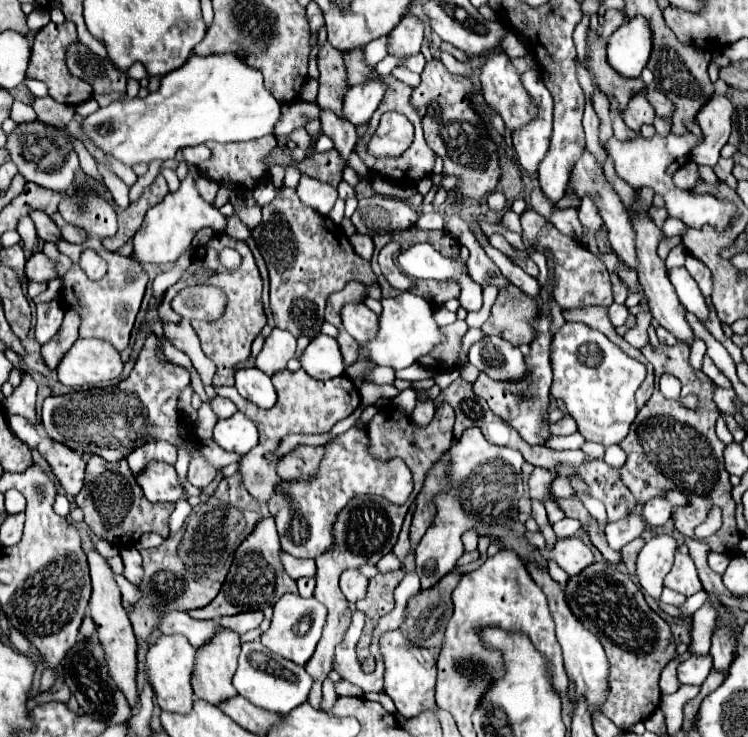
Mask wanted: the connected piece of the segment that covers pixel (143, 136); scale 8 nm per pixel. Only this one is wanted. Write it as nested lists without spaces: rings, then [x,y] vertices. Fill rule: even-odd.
[[[224,52],[210,56],[192,54],[184,66],[162,76],[162,84],[156,92],[150,92],[146,98],[124,98],[98,108],[94,114],[84,118],[82,130],[104,154],[114,156],[128,168],[134,168],[136,164],[150,164],[154,160],[172,160],[178,150],[210,140],[226,144],[262,138],[272,134],[278,118],[280,102],[264,88],[260,70],[250,68],[242,58],[238,58],[238,54]]]

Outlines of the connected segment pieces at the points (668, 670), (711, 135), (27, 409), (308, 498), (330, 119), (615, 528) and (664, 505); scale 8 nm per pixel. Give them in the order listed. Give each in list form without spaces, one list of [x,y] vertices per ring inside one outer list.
[[[688,650],[676,660],[670,661],[670,664],[662,670],[662,676],[660,676],[660,690],[662,694],[672,694],[678,690],[678,678],[676,678],[676,668],[680,662],[684,662],[690,657]]]
[[[714,94],[696,114],[696,122],[700,124],[702,132],[706,134],[704,144],[700,144],[692,160],[696,164],[706,164],[706,166],[716,166],[720,158],[722,146],[728,142],[730,136],[730,118],[732,118],[732,104],[726,96]]]
[[[26,374],[20,382],[20,386],[12,392],[12,396],[4,402],[8,414],[18,414],[26,418],[32,426],[38,426],[40,420],[36,416],[36,382]]]
[[[368,406],[360,416],[358,428],[350,428],[348,432],[336,436],[330,444],[326,444],[326,456],[316,478],[308,482],[282,480],[278,484],[268,508],[276,520],[284,552],[303,559],[316,559],[322,552],[326,552],[326,548],[332,544],[332,524],[336,520],[336,514],[346,506],[348,500],[358,494],[372,492],[388,498],[394,504],[404,504],[408,500],[412,492],[412,474],[408,466],[398,458],[380,462],[368,454],[366,424],[376,412],[376,406]]]
[[[322,110],[320,120],[322,120],[322,132],[328,138],[332,138],[336,152],[348,164],[348,158],[354,152],[354,144],[356,144],[356,128],[354,128],[354,124],[340,120],[330,110]]]
[[[630,514],[624,520],[618,520],[614,524],[608,524],[606,526],[606,538],[608,538],[610,548],[620,550],[626,542],[642,536],[644,534],[644,526],[646,524],[642,524],[642,518],[636,516],[636,514]]]
[[[670,490],[666,498],[650,498],[642,504],[642,518],[650,528],[660,528],[670,520],[672,508],[678,504],[686,504],[686,498],[678,490]]]

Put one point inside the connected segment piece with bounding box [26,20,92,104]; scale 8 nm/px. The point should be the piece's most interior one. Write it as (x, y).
(48, 63)

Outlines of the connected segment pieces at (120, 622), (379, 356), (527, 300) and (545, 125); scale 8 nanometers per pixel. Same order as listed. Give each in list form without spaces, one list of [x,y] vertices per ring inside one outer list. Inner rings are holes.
[[[96,550],[86,552],[88,564],[90,564],[90,578],[92,593],[90,597],[90,614],[98,628],[98,638],[106,650],[106,660],[110,668],[110,676],[114,676],[114,682],[118,688],[122,688],[126,700],[130,700],[130,706],[138,700],[136,690],[136,638],[132,632],[132,624],[128,620],[128,614],[122,606],[122,596],[118,590],[118,584],[114,580],[114,572],[108,566],[106,558],[102,558]]]
[[[402,292],[396,298],[382,300],[382,314],[378,322],[378,334],[360,346],[360,354],[374,362],[376,366],[390,366],[390,368],[408,368],[418,360],[418,356],[424,356],[434,348],[434,344],[440,344],[444,336],[438,330],[438,324],[432,316],[432,304],[412,292]]]
[[[510,284],[499,290],[490,318],[482,326],[482,332],[484,336],[500,336],[514,346],[530,344],[530,340],[534,340],[530,320],[536,316],[536,312],[536,300]]]
[[[536,70],[524,72],[522,82],[526,84],[530,96],[534,96],[534,100],[538,102],[538,120],[534,120],[534,124],[528,124],[526,128],[518,130],[512,136],[512,142],[514,142],[514,150],[516,150],[518,164],[522,166],[522,170],[528,174],[536,174],[542,158],[546,156],[546,152],[550,148],[552,104],[554,102]]]

